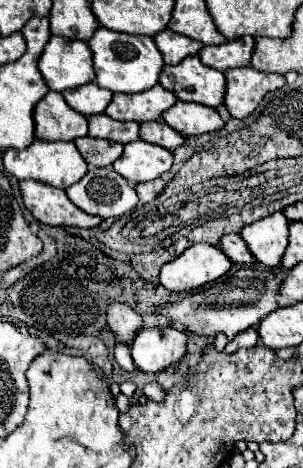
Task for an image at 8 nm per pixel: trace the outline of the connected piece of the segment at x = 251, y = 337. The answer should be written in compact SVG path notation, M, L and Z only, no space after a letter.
M246 329L246 331L242 331L240 335L236 335L228 345L226 345L226 351L228 353L234 353L236 349L240 349L240 347L252 347L252 345L256 345L258 343L258 333L256 333L256 329Z

